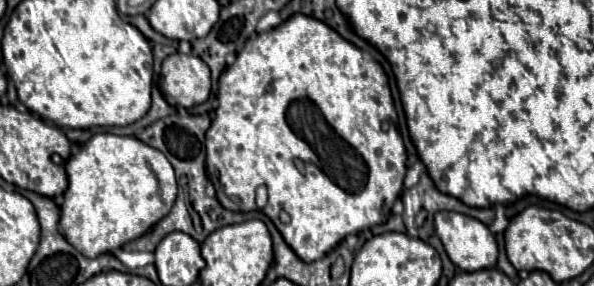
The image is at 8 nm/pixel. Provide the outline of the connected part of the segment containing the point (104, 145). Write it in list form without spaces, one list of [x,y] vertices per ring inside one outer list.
[[[107,132],[95,134],[69,160],[65,160],[65,172],[69,178],[69,186],[63,194],[65,200],[61,206],[59,228],[65,240],[87,258],[111,252],[125,242],[139,238],[143,232],[151,230],[163,216],[169,214],[177,198],[175,172],[165,154],[153,150],[153,146],[145,146],[145,142],[135,136],[115,136]]]

